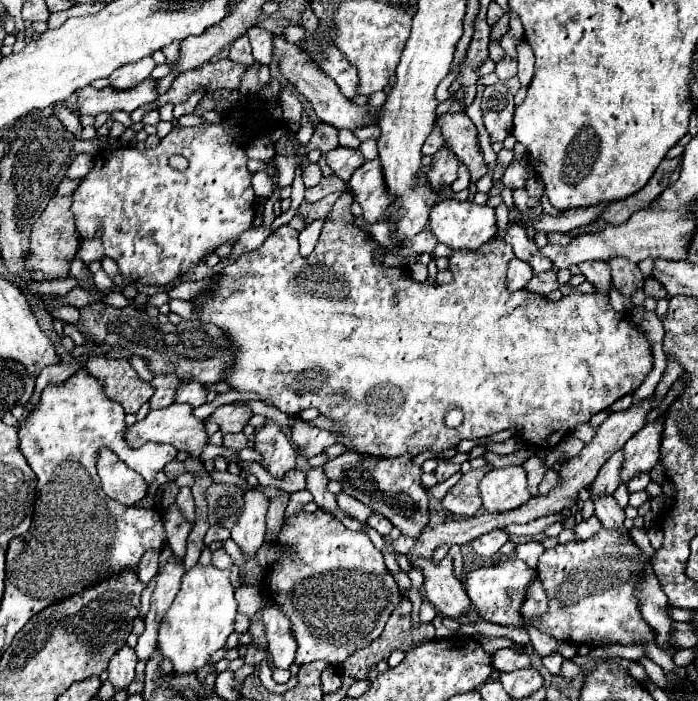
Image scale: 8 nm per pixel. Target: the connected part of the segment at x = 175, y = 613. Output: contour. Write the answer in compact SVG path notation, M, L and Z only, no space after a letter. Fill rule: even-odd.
M195 564L183 576L181 588L159 626L159 650L173 662L177 674L193 674L207 664L215 650L225 646L227 636L233 632L233 620L237 614L233 590L229 572L215 566Z

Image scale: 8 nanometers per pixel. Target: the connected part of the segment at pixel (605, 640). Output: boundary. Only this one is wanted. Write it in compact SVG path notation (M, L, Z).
M599 530L597 534L593 534L589 540L583 540L583 542L567 542L567 544L559 544L551 550L545 550L539 558L539 574L541 574L541 582L543 582L543 588L547 592L547 612L543 616L539 616L539 620L527 620L523 618L527 624L535 626L537 630L553 636L553 638L559 638L559 640L567 640L567 642L573 642L573 644L587 644L587 646L605 646L605 644L637 644L639 640L647 640L647 642L653 642L655 640L655 634L651 632L649 624L643 620L639 608L637 608L637 596L635 596L635 590L633 586L637 584L639 576L641 576L641 570L643 570L643 564L649 564L651 560L641 552L639 546L631 544L627 540L627 536L623 536L621 532L617 530Z

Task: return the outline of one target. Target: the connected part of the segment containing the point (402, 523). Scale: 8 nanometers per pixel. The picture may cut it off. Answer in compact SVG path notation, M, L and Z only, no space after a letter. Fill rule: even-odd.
M343 452L335 460L325 464L325 476L329 480L337 480L343 486L343 492L361 500L373 512L383 514L391 520L393 526L401 530L401 534L417 538L429 522L429 496L421 484L421 466L415 466L413 456L397 456L377 460L369 454L359 452Z

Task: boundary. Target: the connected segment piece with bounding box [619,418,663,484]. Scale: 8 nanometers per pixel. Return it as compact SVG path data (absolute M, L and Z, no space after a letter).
M663 418L657 422L645 424L627 444L623 446L623 464L621 464L621 482L627 484L633 476L649 472L659 460L659 444L663 432Z

